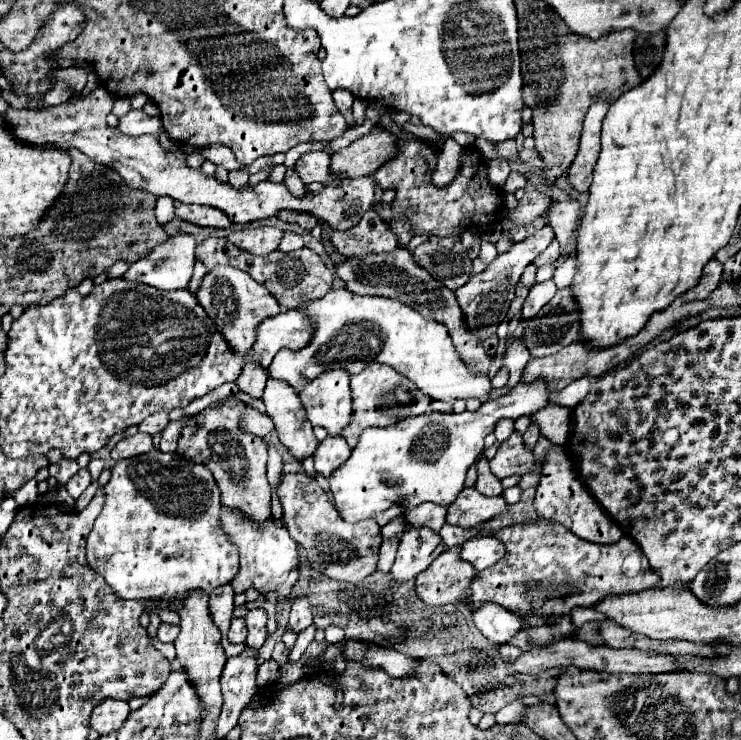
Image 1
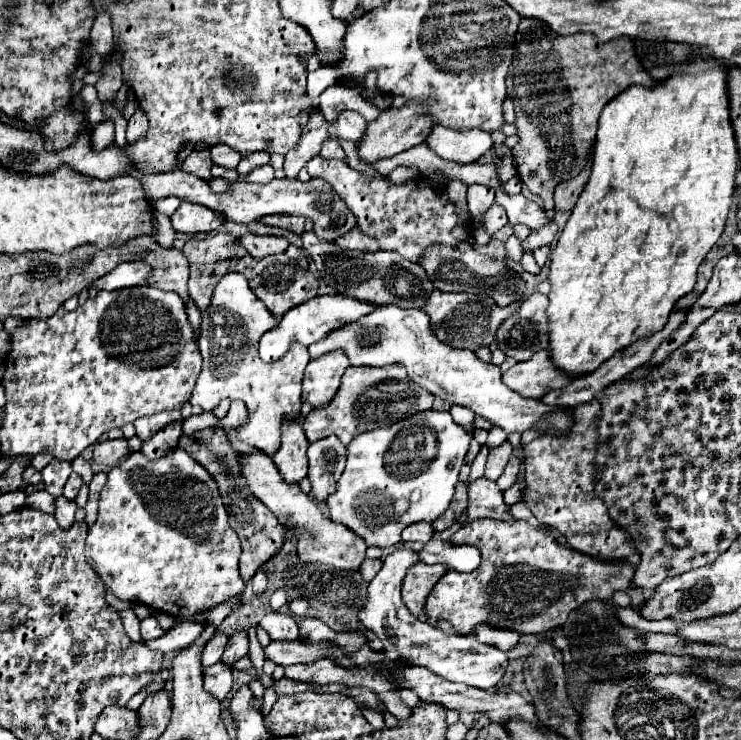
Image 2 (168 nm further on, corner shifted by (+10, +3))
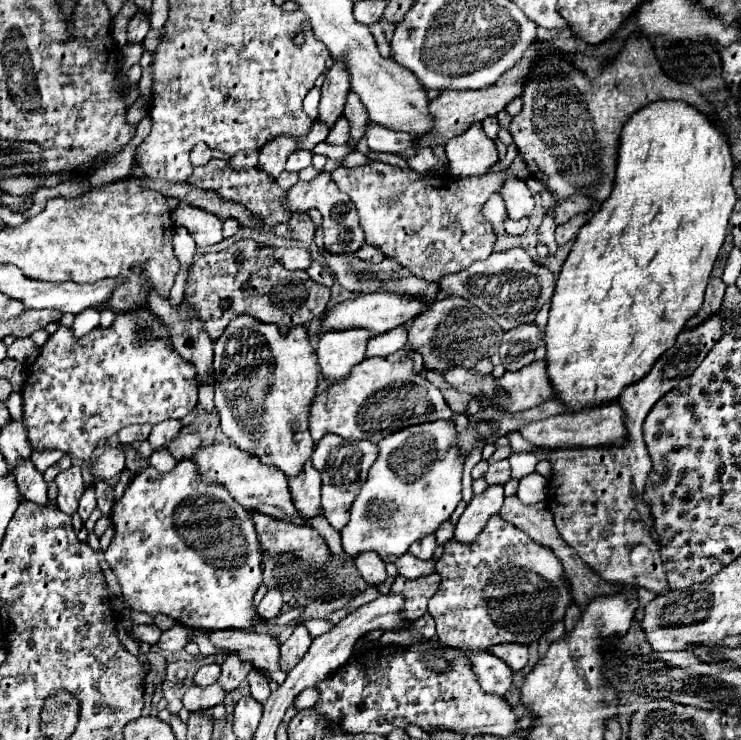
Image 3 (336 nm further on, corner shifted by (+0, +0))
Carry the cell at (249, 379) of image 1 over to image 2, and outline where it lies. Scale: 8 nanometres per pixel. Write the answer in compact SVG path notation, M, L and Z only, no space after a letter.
M228 273L214 289L214 303L202 313L202 335L198 341L202 353L202 373L192 391L190 403L212 413L222 399L240 399L248 409L248 419L238 427L240 441L274 457L280 449L282 423L300 417L302 409L302 377L310 361L308 349L294 343L286 355L274 363L264 363L258 357L260 337L274 329L278 319L254 297L242 273Z

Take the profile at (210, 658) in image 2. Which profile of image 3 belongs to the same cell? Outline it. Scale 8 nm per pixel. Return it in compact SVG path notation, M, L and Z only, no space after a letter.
M214 662L214 664L210 664L210 666L202 666L202 668L196 672L194 682L200 684L200 686L208 686L208 684L214 684L214 682L218 680L218 676L220 676L220 666Z

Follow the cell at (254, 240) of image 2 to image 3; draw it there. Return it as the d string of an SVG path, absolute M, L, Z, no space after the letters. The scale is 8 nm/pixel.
M274 248L274 258L288 270L306 270L312 260L306 248Z

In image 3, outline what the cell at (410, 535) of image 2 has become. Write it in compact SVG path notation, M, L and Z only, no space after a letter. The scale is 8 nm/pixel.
M428 534L428 536L424 536L422 540L418 540L416 544L412 544L410 554L416 556L416 558L422 558L422 560L428 560L428 558L434 554L436 546L438 546L438 544L436 544L436 536L434 536L434 534Z

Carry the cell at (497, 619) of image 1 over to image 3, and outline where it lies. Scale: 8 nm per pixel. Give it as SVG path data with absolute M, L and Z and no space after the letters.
M496 644L490 648L492 654L502 658L512 670L520 670L528 664L528 646L520 644Z

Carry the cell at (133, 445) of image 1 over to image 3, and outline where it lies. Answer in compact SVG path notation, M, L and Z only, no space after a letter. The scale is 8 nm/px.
M106 448L102 452L102 456L96 460L92 472L94 472L94 476L98 476L102 480L108 480L108 478L120 474L126 468L124 460L126 458L124 458L124 452L120 448Z

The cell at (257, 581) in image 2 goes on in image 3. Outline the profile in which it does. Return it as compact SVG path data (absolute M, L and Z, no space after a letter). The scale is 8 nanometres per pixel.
M270 588L268 594L262 598L260 606L258 606L258 614L266 620L274 620L280 614L284 600L282 600L282 592L278 588Z

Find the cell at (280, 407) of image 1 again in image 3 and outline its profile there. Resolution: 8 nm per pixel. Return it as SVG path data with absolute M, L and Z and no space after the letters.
M312 460L304 464L304 468L296 474L296 478L288 478L292 500L302 518L314 518L320 514L320 472L312 468Z

